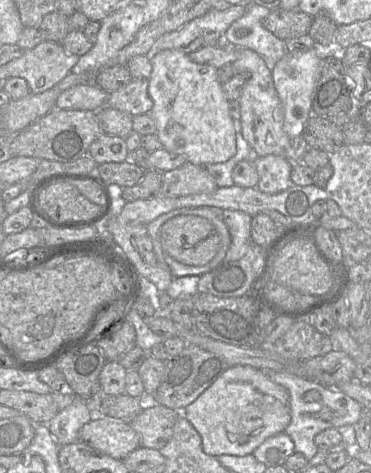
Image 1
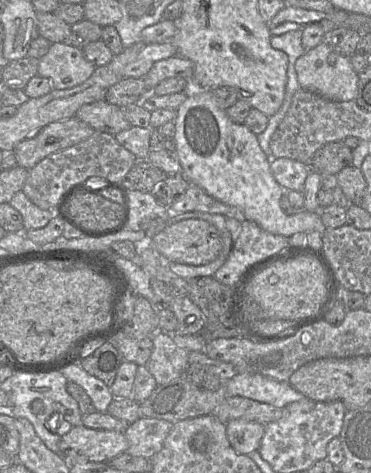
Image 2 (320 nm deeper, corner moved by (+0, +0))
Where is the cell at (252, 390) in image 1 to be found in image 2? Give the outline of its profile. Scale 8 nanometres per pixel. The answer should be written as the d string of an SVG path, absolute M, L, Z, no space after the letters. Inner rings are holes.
M242 419L226 423L227 438L233 449L239 454L248 455L258 450L265 432L265 425Z

